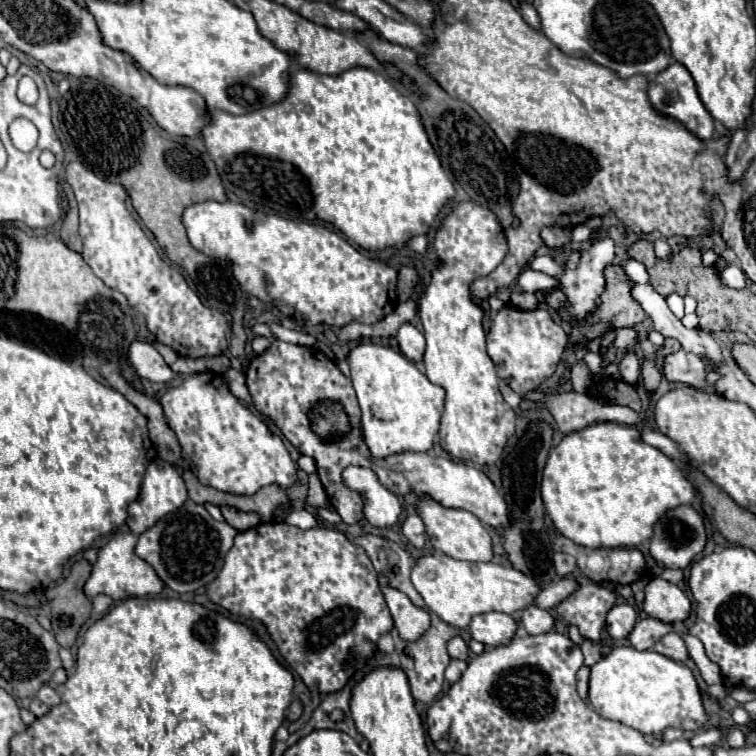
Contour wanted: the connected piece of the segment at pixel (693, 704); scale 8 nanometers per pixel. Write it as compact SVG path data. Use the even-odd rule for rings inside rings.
M629 645L615 647L591 667L589 701L601 717L653 737L661 737L669 727L699 731L709 721L695 675L685 663L677 663L655 651L635 651Z

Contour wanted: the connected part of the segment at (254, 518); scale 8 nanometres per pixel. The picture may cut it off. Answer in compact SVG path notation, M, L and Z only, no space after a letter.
M223 507L221 509L225 519L237 529L237 531L247 531L251 527L255 527L259 523L259 515L255 513L243 513L239 509L231 509L231 507Z

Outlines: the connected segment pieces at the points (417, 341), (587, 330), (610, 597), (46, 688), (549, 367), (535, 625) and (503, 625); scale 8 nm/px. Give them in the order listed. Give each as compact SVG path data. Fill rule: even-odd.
M403 323L395 335L401 353L411 359L413 363L423 361L423 351L425 351L425 337L419 329L415 329L411 323Z
M623 263L605 269L605 277L607 289L605 295L601 295L601 307L585 323L577 323L571 329L571 341L575 345L603 335L613 325L615 329L633 327L647 317L641 313L641 305L631 295L631 281L625 275Z
M577 575L579 587L557 605L557 613L569 625L577 625L585 639L601 643L601 631L605 627L605 615L615 605L615 591L591 581L585 575Z
M45 683L45 685L41 685L41 689L37 691L37 695L35 695L41 703L45 703L45 705L49 705L49 707L53 707L53 705L57 705L59 703L59 695L53 691L53 687L49 685L49 683Z
M505 305L493 319L487 333L487 355L495 363L499 379L503 379L513 391L523 393L525 389L535 389L553 375L557 363L565 351L567 333L553 321L547 309L521 311L513 305Z
M529 605L529 607L523 609L523 613L521 613L521 623L523 623L523 627L527 629L529 635L547 633L547 631L551 631L553 625L555 625L551 613L545 611L545 609L539 609L539 607L535 607L535 605Z
M481 613L471 619L469 633L475 641L495 647L497 643L509 643L515 635L515 621L507 613Z

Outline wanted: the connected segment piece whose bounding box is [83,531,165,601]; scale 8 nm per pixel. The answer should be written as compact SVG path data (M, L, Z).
M117 531L115 537L111 537L111 541L107 545L101 547L99 557L93 565L91 577L87 579L83 591L87 593L87 597L95 597L99 593L109 595L115 601L127 599L127 597L145 597L145 595L157 595L163 591L163 581L159 579L159 575L155 573L155 569L143 561L141 557L135 555L135 545L137 545L137 535L129 533L129 531Z

